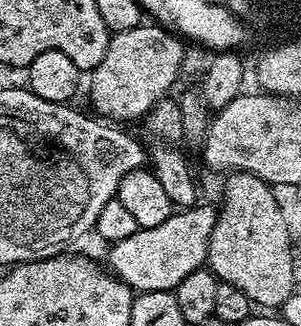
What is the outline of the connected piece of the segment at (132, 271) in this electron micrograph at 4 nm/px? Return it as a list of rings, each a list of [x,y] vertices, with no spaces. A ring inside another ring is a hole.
[[[213,204],[175,211],[159,226],[142,228],[109,247],[109,269],[136,292],[173,291],[187,274],[207,263],[210,234],[217,224],[219,209]]]

